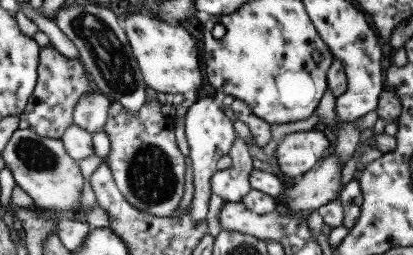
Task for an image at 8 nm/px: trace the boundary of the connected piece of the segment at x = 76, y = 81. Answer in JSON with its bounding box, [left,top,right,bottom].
[21,43,94,139]

